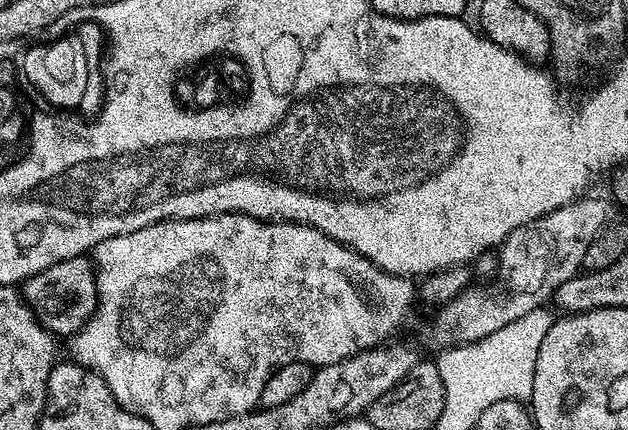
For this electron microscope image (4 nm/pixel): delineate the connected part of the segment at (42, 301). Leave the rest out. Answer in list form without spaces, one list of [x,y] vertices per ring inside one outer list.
[[[81,256],[50,264],[42,272],[30,276],[22,284],[24,303],[32,309],[34,316],[54,336],[76,334],[92,319],[98,305],[96,272],[91,257]]]

